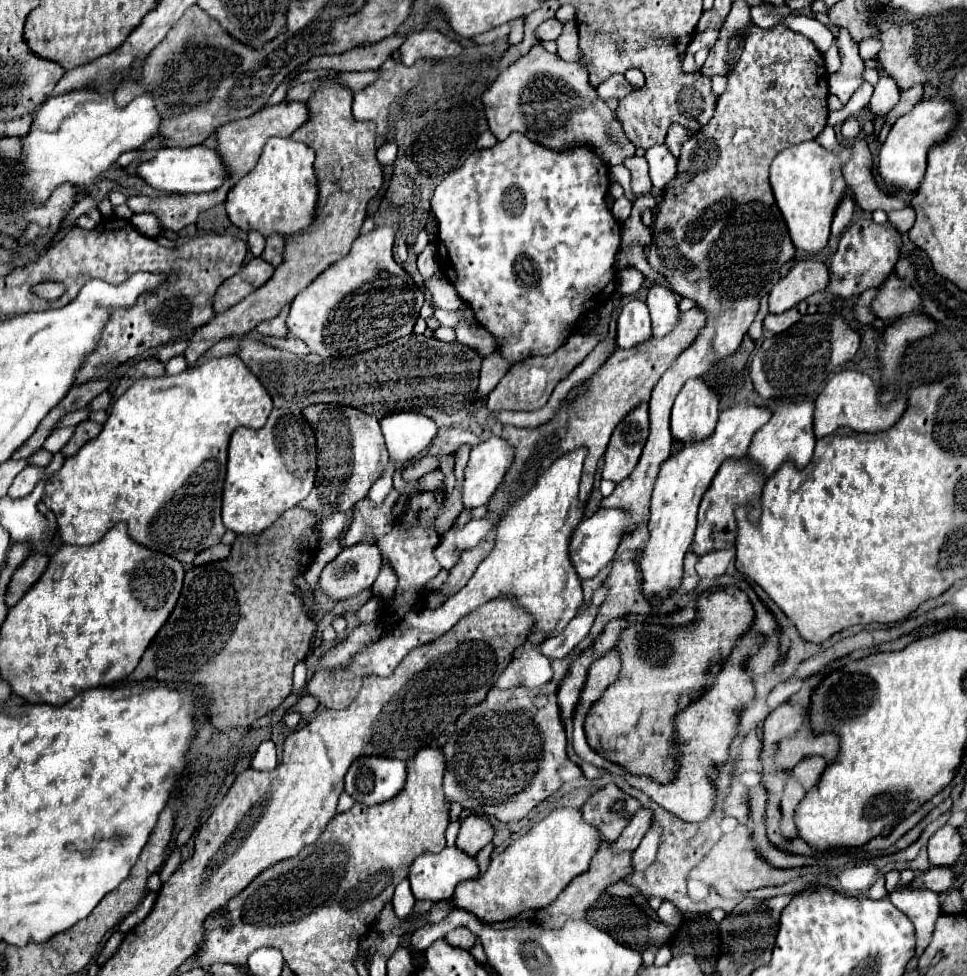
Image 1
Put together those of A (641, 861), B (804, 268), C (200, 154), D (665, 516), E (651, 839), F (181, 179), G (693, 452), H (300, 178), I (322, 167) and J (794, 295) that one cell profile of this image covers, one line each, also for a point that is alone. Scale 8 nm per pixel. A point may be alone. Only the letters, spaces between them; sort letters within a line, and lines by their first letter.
A E
B J
C F
D G
H
I

